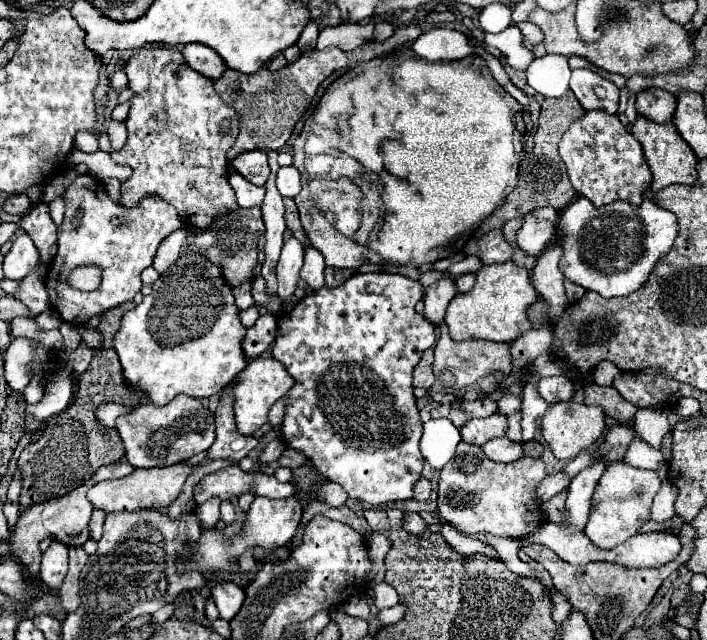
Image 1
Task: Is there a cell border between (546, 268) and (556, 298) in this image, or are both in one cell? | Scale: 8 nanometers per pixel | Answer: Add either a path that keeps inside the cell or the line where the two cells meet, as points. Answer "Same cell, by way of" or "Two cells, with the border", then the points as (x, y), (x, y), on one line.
Same cell, by way of (542, 285)

